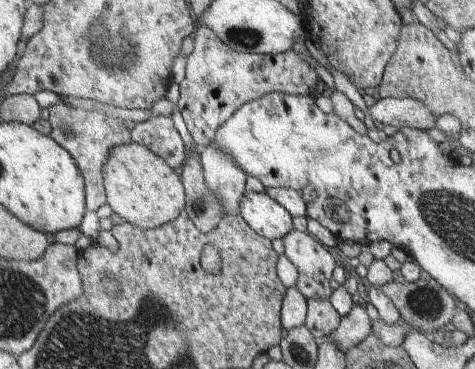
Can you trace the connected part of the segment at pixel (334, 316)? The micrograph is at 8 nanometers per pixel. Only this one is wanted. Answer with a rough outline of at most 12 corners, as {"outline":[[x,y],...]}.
{"outline":[[329,298],[308,299],[306,326],[318,342],[342,318]]}

